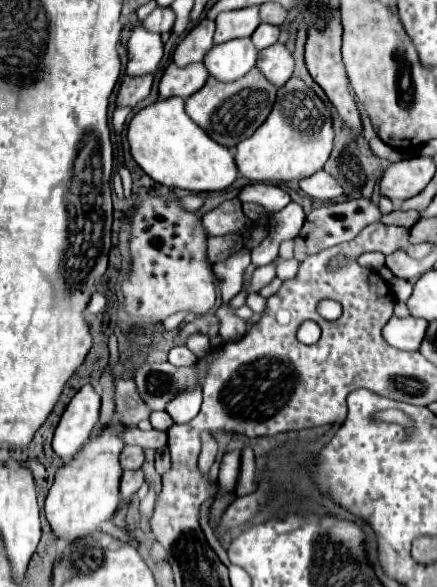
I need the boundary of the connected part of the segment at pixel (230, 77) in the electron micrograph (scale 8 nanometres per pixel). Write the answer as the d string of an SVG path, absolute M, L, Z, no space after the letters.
M237 38L223 44L217 44L207 54L203 64L209 74L219 82L233 82L245 76L257 62L257 48L251 38Z

